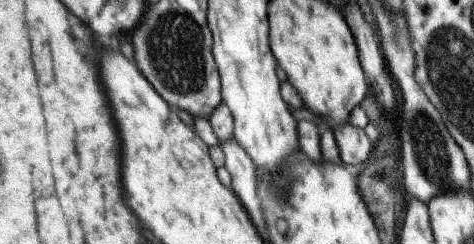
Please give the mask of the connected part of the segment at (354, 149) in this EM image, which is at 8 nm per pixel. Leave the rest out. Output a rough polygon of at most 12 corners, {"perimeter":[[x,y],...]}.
{"perimeter":[[347,122],[335,127],[340,160],[363,165],[373,144],[362,128]]}

